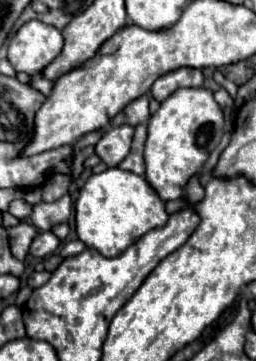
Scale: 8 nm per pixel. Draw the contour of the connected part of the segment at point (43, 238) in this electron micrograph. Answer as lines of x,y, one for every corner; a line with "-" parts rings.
39,232
29,248
29,254
35,258
45,258
59,248
59,238
53,232

